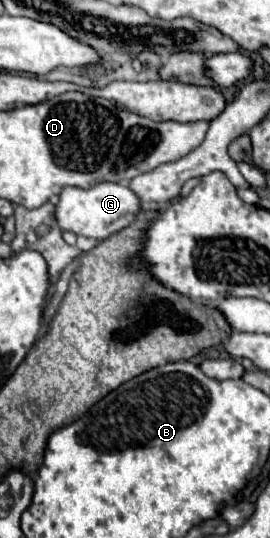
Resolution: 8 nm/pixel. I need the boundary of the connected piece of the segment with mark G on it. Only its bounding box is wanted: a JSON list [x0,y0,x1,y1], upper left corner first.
[56,182,142,240]

